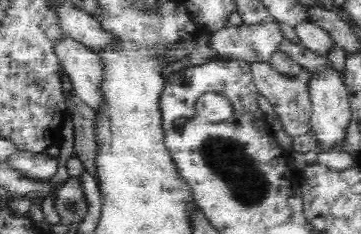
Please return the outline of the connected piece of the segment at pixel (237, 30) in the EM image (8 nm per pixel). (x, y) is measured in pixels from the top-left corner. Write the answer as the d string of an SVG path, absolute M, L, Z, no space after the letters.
M273 20L261 24L222 26L210 35L212 47L222 58L244 61L249 65L269 62L282 37Z

